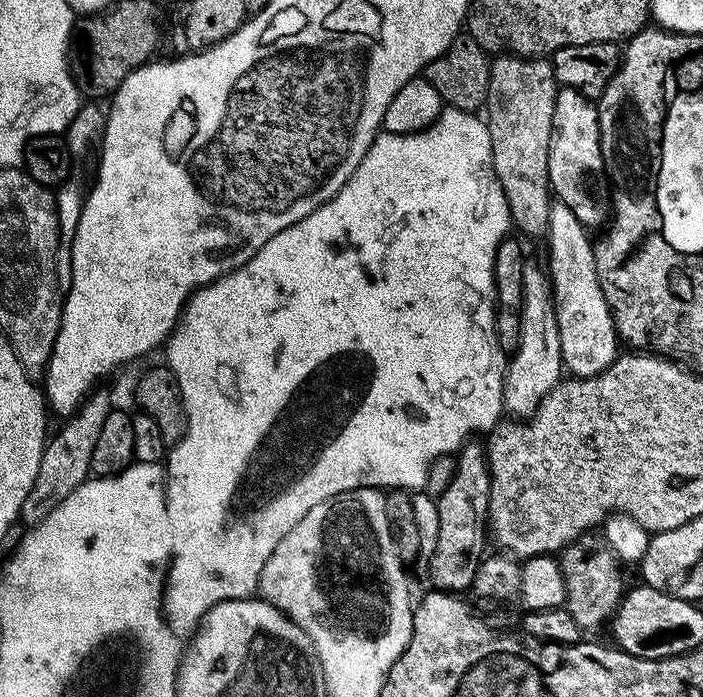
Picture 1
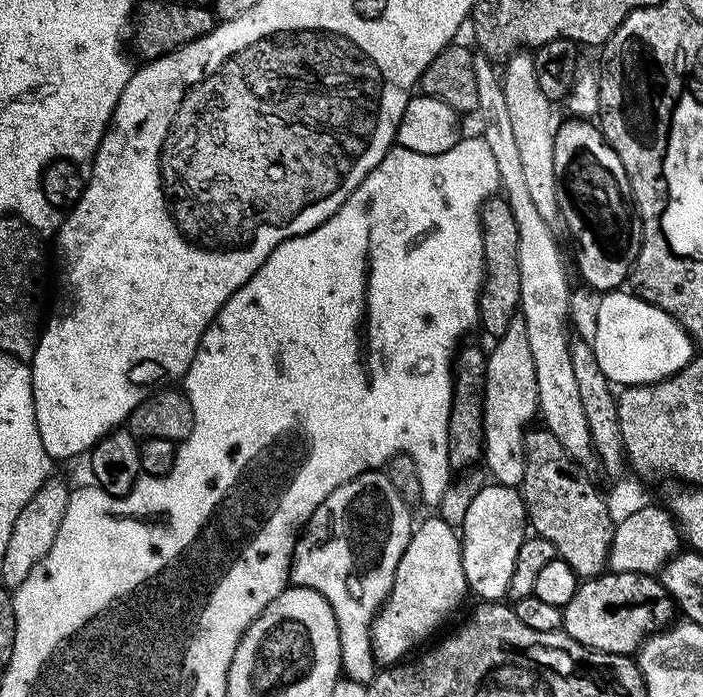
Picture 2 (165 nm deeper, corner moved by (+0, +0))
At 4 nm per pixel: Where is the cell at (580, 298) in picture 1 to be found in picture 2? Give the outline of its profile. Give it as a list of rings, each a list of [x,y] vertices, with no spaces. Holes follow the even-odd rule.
[[[531,51],[514,53],[508,57],[503,68],[502,94],[506,94],[506,106],[510,109],[510,123],[514,129],[514,139],[518,142],[518,155],[522,158],[530,198],[549,227],[559,229],[562,221],[558,206],[558,182],[554,178],[554,138],[558,119],[552,113],[553,101],[548,100],[546,94],[542,94],[542,86],[538,86],[536,57]]]

